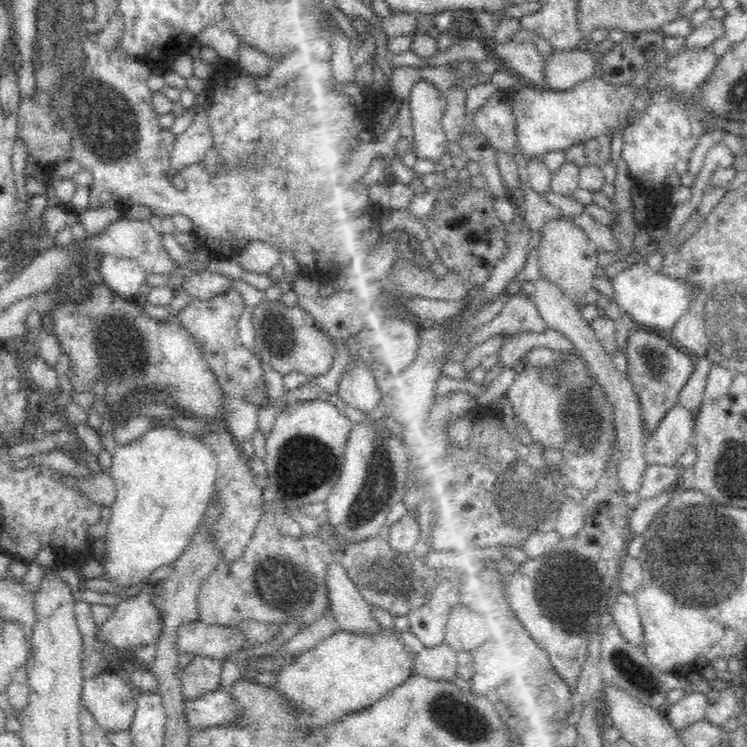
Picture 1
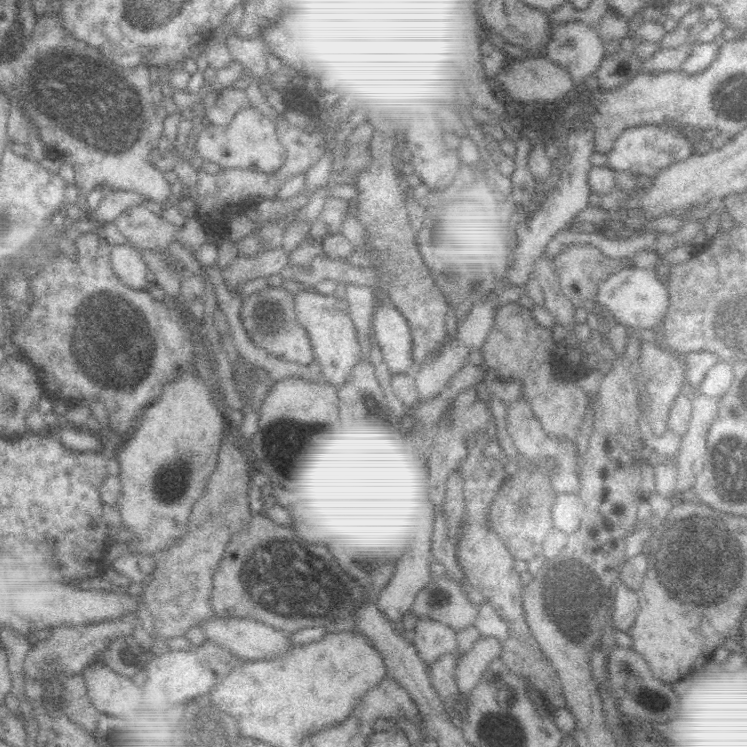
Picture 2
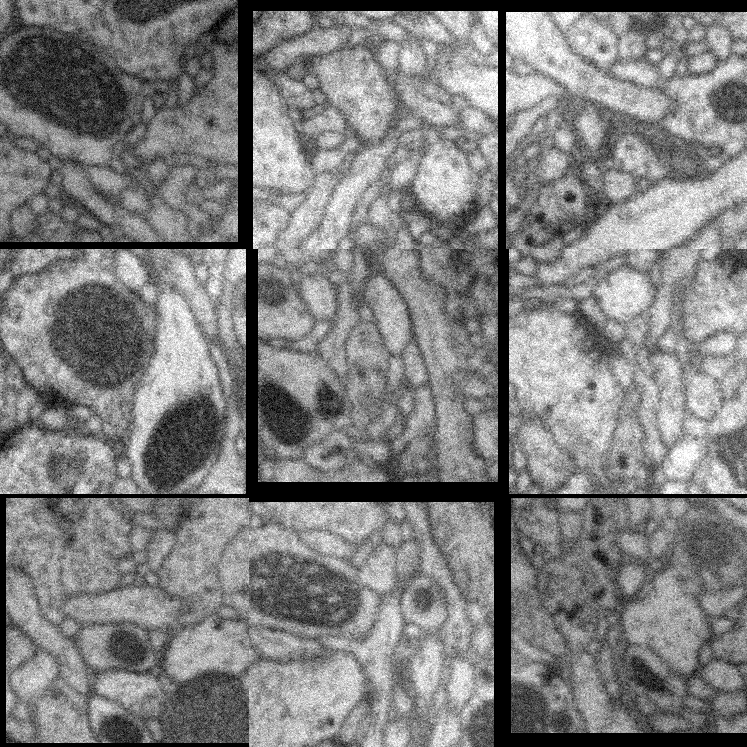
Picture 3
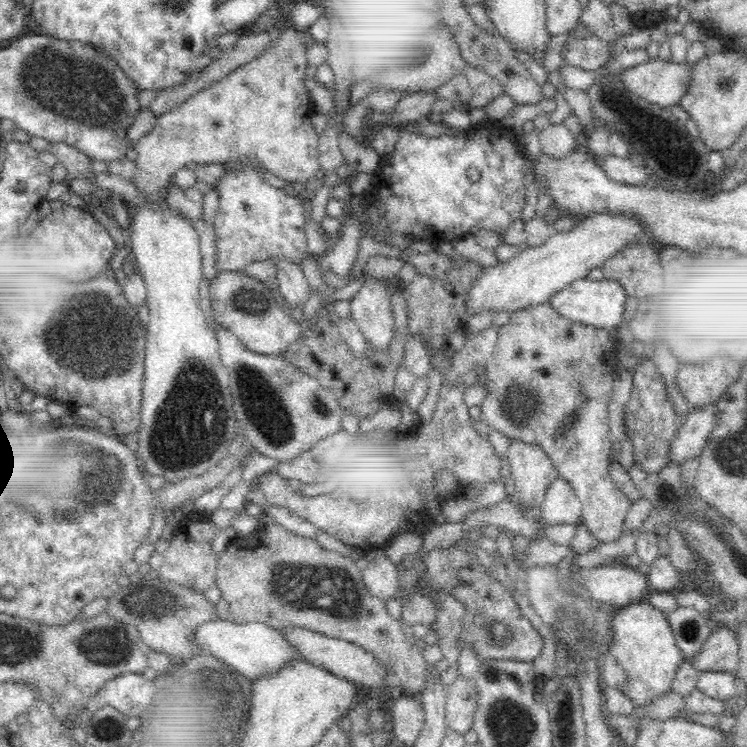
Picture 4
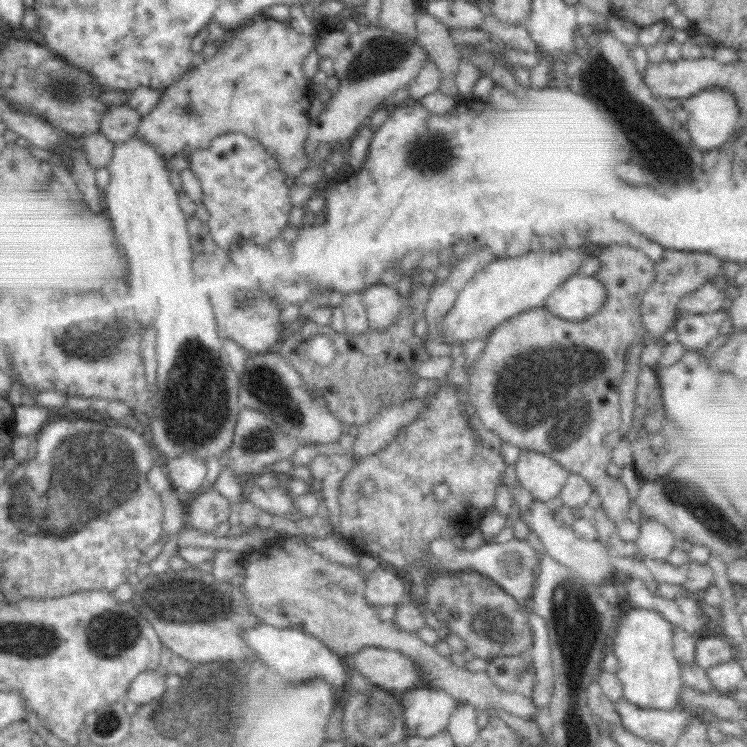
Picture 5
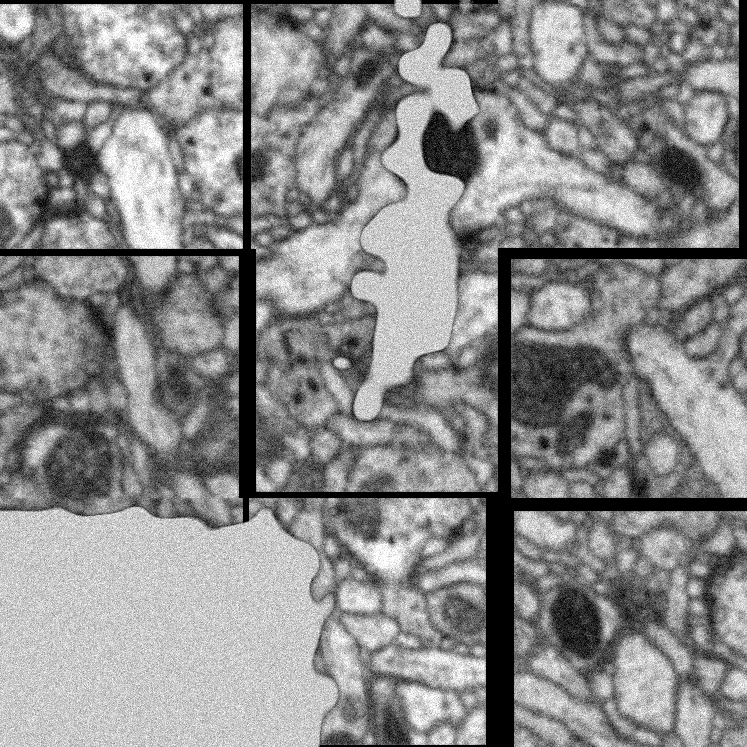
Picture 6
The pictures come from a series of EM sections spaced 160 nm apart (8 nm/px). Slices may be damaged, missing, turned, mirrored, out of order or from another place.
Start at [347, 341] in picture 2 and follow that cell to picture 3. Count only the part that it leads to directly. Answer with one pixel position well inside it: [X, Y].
[321, 298]

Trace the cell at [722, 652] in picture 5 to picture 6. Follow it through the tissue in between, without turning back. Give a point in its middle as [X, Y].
[710, 671]

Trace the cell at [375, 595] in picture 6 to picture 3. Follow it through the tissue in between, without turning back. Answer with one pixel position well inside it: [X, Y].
[378, 573]

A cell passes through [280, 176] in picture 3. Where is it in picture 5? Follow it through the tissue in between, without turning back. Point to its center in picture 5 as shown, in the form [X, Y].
[256, 84]

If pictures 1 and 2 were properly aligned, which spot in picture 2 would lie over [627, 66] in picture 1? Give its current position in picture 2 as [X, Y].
[629, 74]

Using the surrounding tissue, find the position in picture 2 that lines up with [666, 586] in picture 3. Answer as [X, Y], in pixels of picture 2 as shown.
[654, 601]

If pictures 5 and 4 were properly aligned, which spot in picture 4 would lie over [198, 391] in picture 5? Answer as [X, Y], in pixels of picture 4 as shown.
[190, 392]

